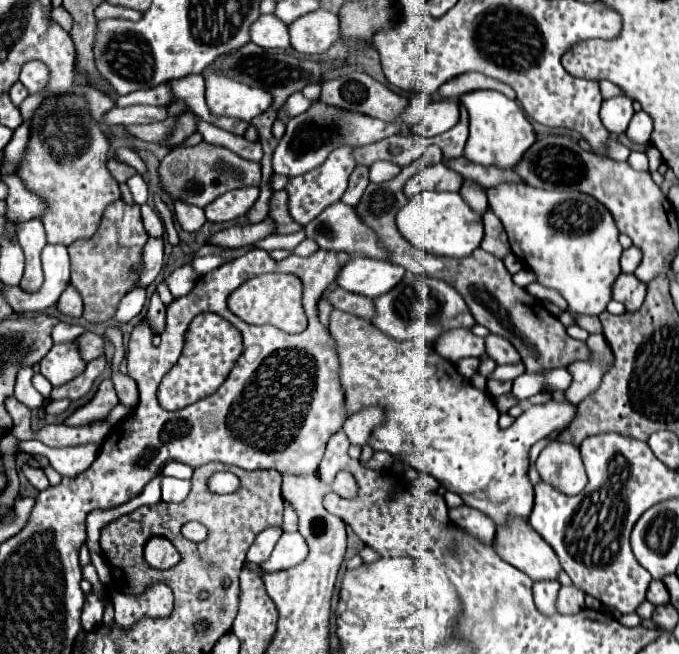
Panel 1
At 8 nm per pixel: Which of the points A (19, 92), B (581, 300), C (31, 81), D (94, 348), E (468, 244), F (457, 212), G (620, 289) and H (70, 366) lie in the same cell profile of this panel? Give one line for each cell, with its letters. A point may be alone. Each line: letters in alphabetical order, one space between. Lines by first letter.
A
B
C
D
E F
G
H

